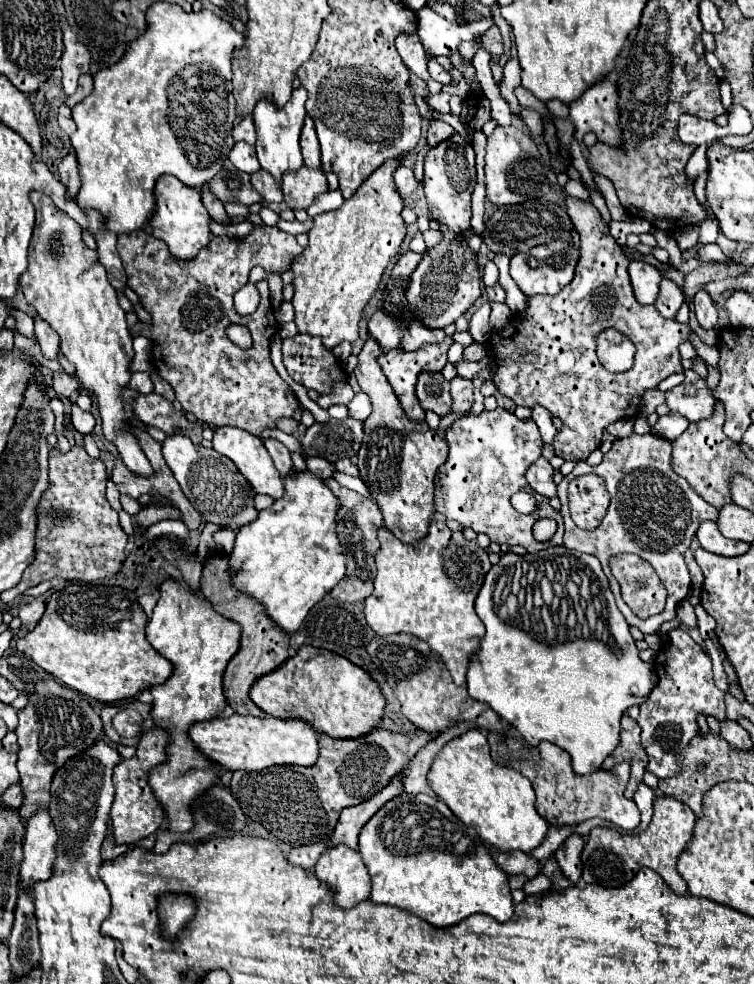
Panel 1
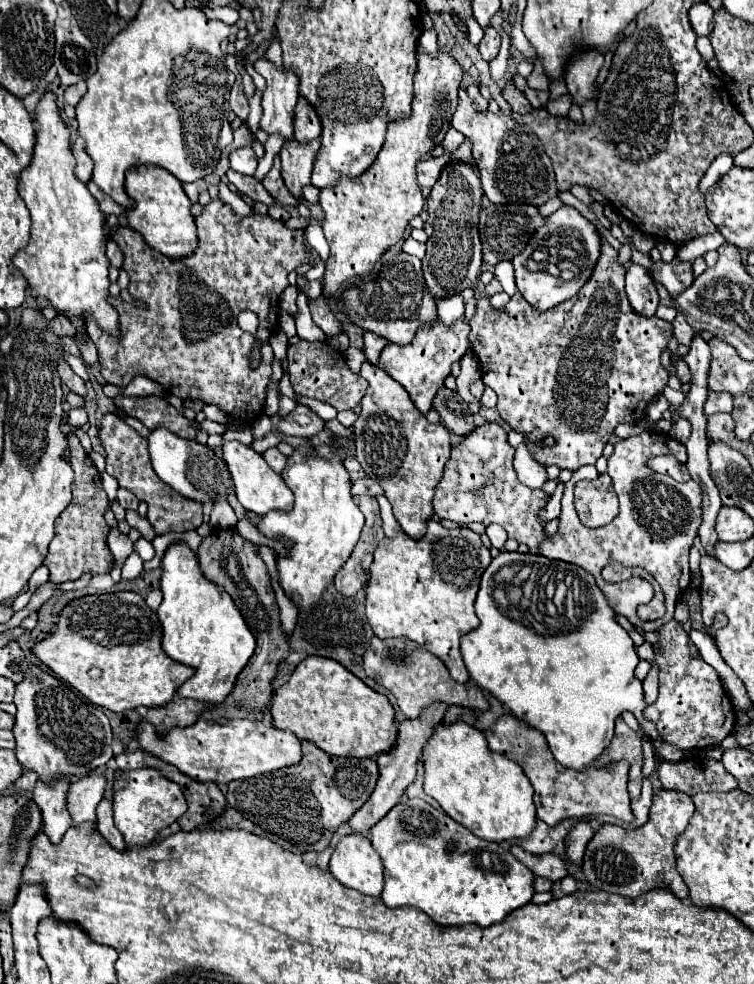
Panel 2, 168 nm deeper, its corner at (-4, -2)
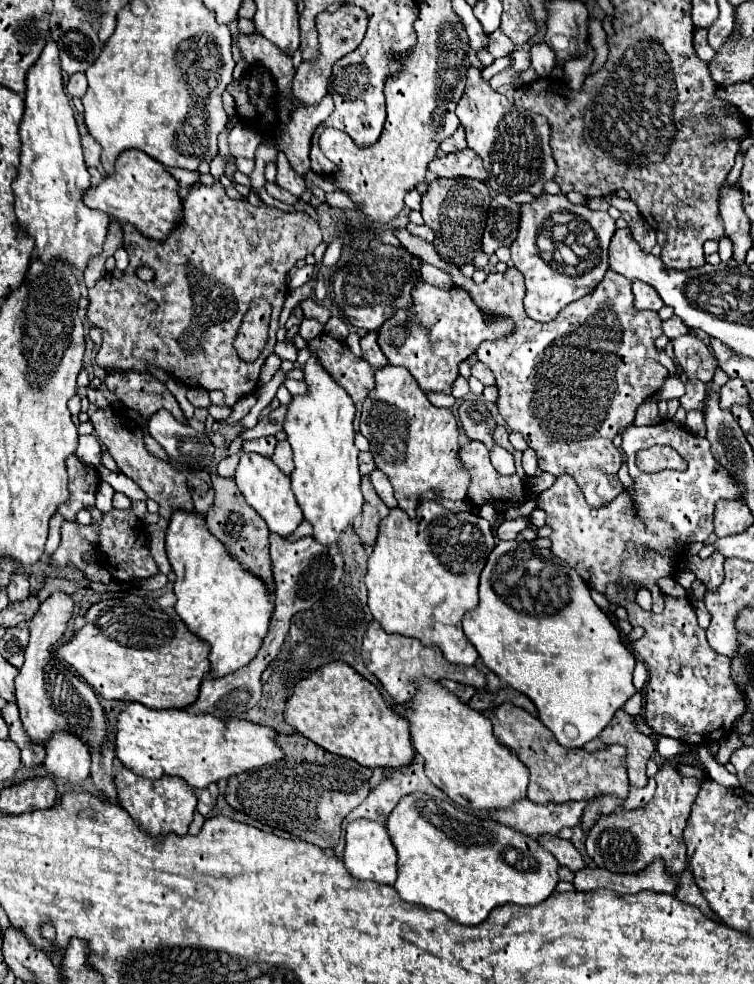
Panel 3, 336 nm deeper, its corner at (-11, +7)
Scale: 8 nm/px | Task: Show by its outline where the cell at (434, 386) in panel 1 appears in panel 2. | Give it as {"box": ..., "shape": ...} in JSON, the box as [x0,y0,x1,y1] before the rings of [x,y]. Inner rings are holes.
{"box":[433,388,475,436],"shape":[[[441,388],[435,402],[433,402],[433,408],[441,414],[443,424],[453,434],[467,436],[475,430],[473,414],[469,410],[469,404],[465,404],[457,392],[453,392],[449,388]]]}

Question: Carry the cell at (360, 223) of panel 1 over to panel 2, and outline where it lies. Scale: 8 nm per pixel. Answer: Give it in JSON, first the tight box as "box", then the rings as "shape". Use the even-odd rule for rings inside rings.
{"box":[309,48,463,336],"shape":[[[439,48],[435,56],[427,52],[417,52],[417,72],[413,78],[413,102],[411,114],[407,118],[389,120],[385,142],[381,154],[377,154],[373,166],[357,178],[341,178],[337,186],[321,188],[319,204],[325,210],[323,232],[331,246],[331,256],[327,260],[327,270],[323,278],[323,296],[309,300],[309,310],[313,322],[323,328],[327,336],[341,334],[339,320],[333,318],[327,298],[339,290],[339,286],[357,276],[369,272],[381,254],[403,238],[403,230],[413,216],[423,208],[421,186],[417,184],[415,166],[441,144],[443,136],[451,128],[451,116],[457,108],[457,90],[461,84],[463,68],[455,58]]]}

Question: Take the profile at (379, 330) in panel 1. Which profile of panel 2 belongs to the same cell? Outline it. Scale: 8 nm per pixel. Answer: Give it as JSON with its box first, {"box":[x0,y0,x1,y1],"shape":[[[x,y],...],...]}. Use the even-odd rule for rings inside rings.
{"box":[363,332,387,366],"shape":[[[367,332],[365,346],[363,346],[363,354],[367,356],[367,360],[369,360],[371,364],[375,364],[375,366],[377,366],[377,362],[379,362],[379,354],[381,354],[381,350],[385,348],[385,344],[387,344],[387,340],[385,340],[385,338],[379,338],[377,334]]]}

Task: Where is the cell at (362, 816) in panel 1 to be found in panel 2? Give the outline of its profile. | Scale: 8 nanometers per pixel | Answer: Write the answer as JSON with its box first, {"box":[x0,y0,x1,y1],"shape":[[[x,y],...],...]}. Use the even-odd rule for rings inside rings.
{"box":[349,702,447,834],"shape":[[[435,702],[435,704],[427,706],[415,720],[403,720],[403,722],[399,724],[397,746],[395,746],[391,752],[377,756],[379,780],[377,780],[377,786],[375,786],[371,798],[355,812],[353,818],[349,820],[349,826],[351,826],[355,832],[367,834],[367,830],[371,830],[371,826],[375,826],[395,804],[399,804],[401,796],[405,794],[405,788],[415,780],[415,764],[417,764],[419,756],[421,756],[421,750],[423,750],[423,746],[425,746],[425,740],[431,736],[433,726],[437,726],[437,724],[441,722],[441,718],[445,716],[445,710],[447,710],[447,704]]]}

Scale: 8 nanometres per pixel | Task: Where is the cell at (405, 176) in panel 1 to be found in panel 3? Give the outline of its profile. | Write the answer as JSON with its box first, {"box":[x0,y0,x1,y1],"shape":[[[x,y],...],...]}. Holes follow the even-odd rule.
{"box":[428,147,486,181],"shape":[[[468,147],[464,151],[454,151],[450,155],[432,159],[428,163],[428,171],[436,177],[474,177],[480,181],[486,179],[482,159]]]}

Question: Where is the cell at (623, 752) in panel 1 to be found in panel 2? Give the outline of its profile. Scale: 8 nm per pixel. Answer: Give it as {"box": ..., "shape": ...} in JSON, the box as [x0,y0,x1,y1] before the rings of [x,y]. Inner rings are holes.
{"box":[607,718,643,798],"shape":[[[617,718],[615,722],[615,736],[611,744],[607,746],[607,754],[613,762],[627,760],[629,762],[629,796],[639,798],[641,794],[641,766],[643,766],[643,752],[641,752],[641,738],[637,732],[633,732],[623,718]]]}

